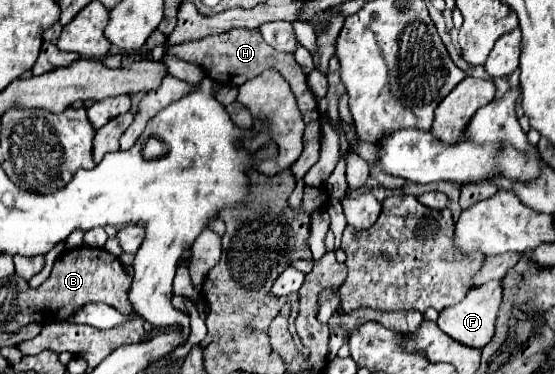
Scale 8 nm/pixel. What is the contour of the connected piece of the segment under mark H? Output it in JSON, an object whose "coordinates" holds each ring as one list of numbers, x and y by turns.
{"coordinates":[[229,30,225,34,219,34,219,36,209,36,209,38,203,38,203,40,195,40,195,42,189,42,189,44,179,44,179,46,169,46,169,56,175,56,179,60,185,60,185,62,195,62,195,64,201,64,205,70,207,70,207,76,211,76,217,84,221,86,241,86,245,84,247,80,259,76,261,72,269,70,269,68,275,68,281,72,281,76,291,84,291,90,297,98,297,104,299,104,299,110,305,118,305,136,303,136,303,142,305,142,305,150,303,154,299,156,297,164,291,166,293,174,297,180,301,180,305,176,305,172,319,160,319,138,321,138,321,118,319,118,319,110,317,110,317,100,313,96,313,92,309,90,307,86,307,76,305,72,301,70,301,66,297,64,295,56,293,54,281,54,277,52,275,48,271,48,263,36,259,34,259,30]]}

